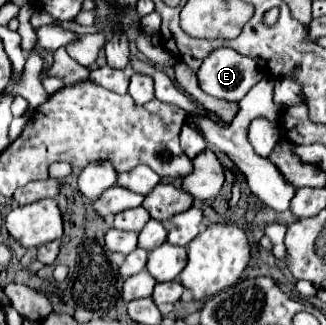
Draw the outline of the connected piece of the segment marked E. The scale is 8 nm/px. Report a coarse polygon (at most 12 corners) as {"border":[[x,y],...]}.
{"border":[[229,47],[201,63],[199,87],[241,101],[263,79],[257,63]]}

